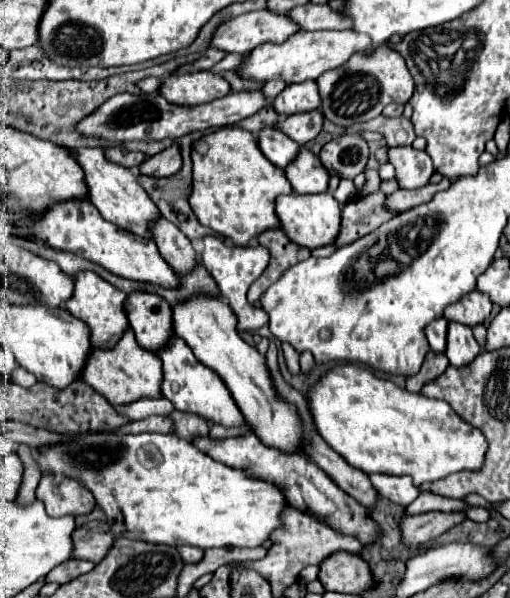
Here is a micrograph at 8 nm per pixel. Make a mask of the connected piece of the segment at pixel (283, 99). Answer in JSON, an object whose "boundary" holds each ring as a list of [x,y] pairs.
{"boundary":[[[313,81],[287,85],[285,91],[281,91],[281,95],[273,99],[273,109],[279,117],[313,111],[313,109],[319,109],[319,105],[321,105],[321,97],[317,91],[317,83]]]}

